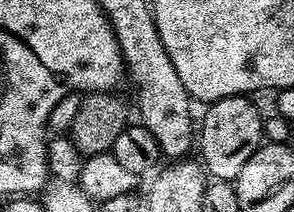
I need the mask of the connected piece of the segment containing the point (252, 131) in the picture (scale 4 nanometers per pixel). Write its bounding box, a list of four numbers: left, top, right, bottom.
[199,96,263,182]

